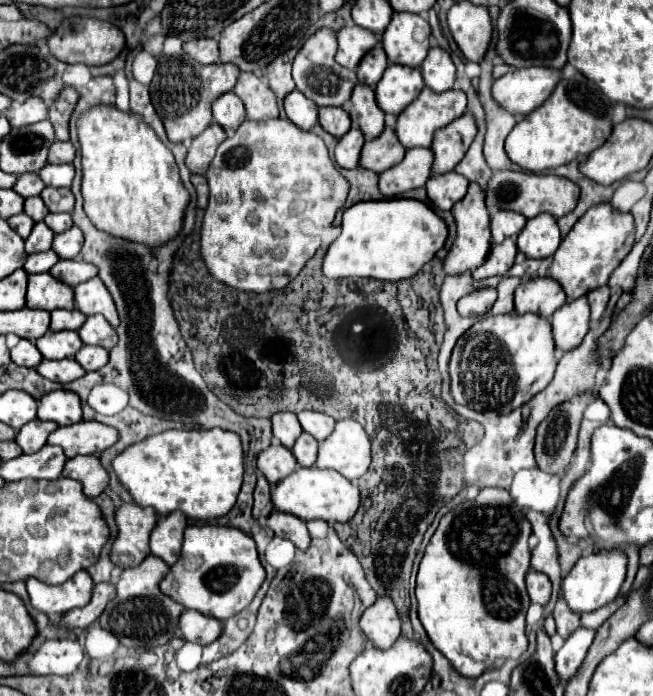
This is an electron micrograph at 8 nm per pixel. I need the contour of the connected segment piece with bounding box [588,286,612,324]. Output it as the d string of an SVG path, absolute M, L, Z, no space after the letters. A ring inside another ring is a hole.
M604 286L604 288L596 288L594 292L588 294L588 300L590 300L590 308L592 308L592 322L600 322L604 310L606 310L606 304L610 300L610 286Z

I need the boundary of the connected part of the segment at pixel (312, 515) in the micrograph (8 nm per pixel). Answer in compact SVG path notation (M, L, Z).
M312 466L312 468L298 468L294 474L278 482L272 488L272 502L282 512L294 514L304 522L324 520L328 524L334 524L334 522L348 522L356 514L360 506L360 490L338 472L320 470Z

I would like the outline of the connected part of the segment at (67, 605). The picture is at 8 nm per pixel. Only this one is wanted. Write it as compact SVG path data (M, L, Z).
M82 570L60 586L50 586L36 578L30 578L26 582L26 588L30 594L32 606L44 612L46 616L52 616L52 614L64 614L72 608L88 604L88 600L92 598L94 582L90 574Z

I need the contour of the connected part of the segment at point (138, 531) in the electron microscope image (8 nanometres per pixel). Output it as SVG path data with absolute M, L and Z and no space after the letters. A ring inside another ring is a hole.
M122 504L116 512L118 538L112 546L112 562L120 568L130 568L150 556L150 532L156 522L158 514L154 508Z

